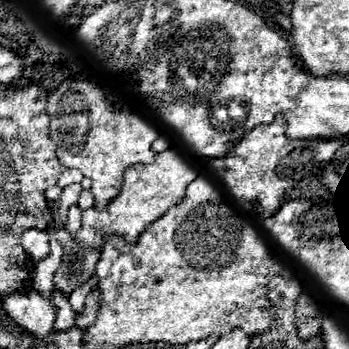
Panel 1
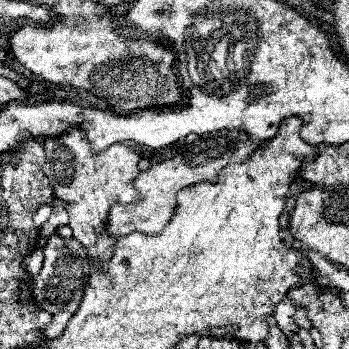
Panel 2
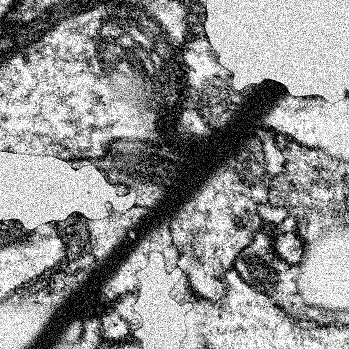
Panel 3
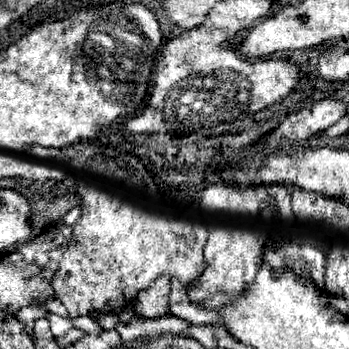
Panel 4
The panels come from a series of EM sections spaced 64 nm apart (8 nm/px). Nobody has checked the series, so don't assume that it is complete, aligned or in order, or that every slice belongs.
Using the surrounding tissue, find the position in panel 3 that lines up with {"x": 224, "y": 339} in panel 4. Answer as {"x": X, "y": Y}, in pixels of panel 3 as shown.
{"x": 207, "y": 348}

